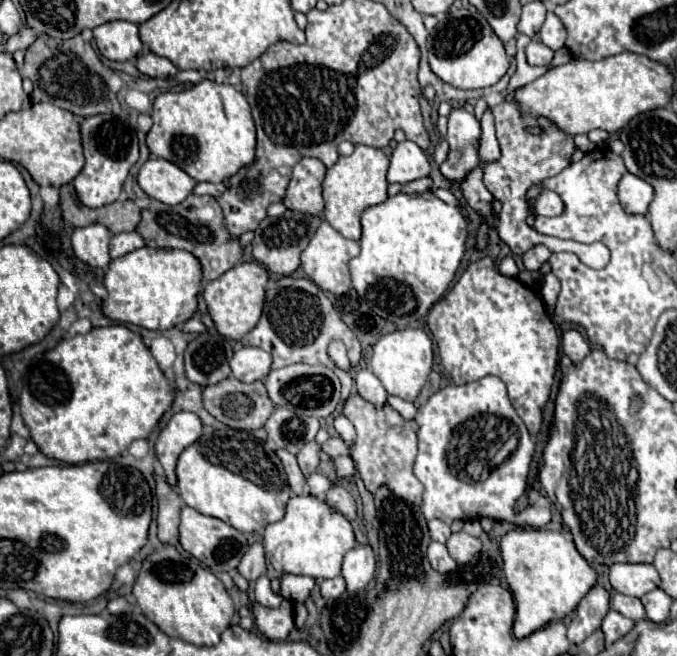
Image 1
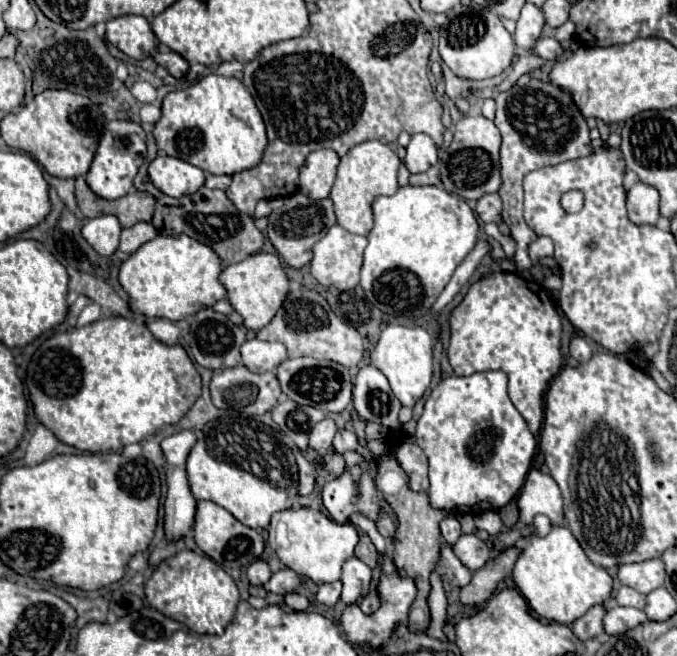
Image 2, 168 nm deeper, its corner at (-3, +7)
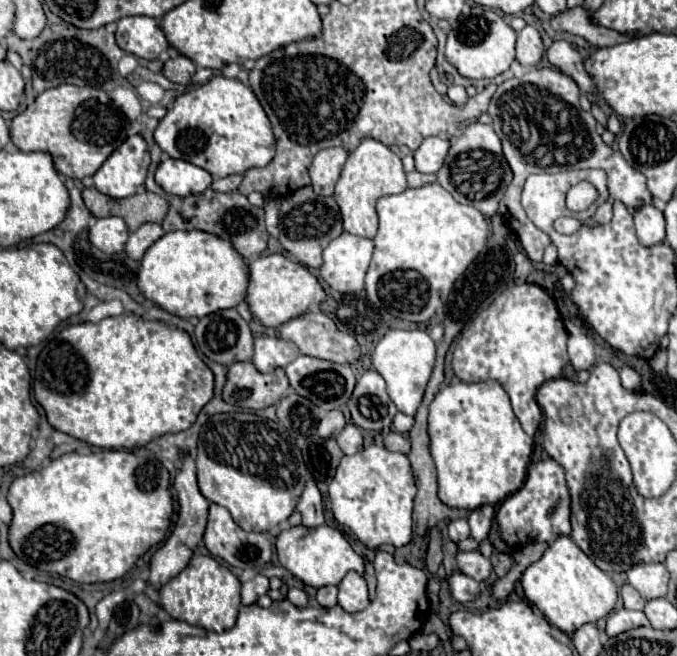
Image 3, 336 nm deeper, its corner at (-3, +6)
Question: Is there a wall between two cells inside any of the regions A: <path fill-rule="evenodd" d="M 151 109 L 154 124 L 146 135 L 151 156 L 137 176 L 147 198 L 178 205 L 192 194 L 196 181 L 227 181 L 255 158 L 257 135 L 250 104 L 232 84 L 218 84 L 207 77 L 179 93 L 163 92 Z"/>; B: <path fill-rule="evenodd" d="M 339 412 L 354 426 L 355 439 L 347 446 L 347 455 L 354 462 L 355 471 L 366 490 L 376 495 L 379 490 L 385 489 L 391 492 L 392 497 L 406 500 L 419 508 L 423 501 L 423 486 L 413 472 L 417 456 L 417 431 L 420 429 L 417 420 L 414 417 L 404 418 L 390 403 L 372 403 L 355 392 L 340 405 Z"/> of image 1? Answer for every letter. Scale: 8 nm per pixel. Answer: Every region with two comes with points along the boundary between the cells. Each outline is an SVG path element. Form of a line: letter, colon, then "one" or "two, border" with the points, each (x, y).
A: two, border (151, 156), (160, 156), (174, 162), (195, 181)
B: one

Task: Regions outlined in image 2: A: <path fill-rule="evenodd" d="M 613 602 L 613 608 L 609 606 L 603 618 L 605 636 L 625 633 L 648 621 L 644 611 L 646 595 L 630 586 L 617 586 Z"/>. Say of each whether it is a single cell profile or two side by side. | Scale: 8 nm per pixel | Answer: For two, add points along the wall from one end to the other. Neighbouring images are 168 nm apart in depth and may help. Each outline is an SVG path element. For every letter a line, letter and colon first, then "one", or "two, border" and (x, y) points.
A: two, border (614, 604), (637, 607), (643, 610)

